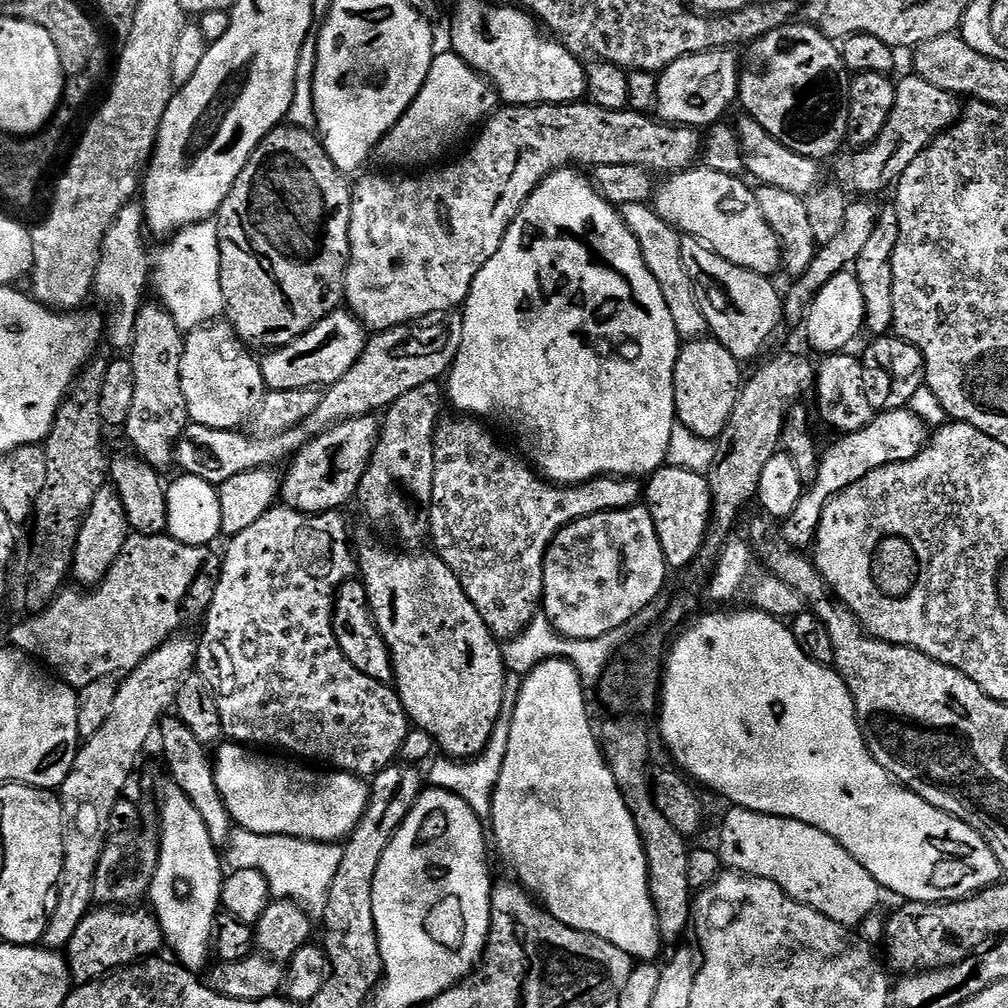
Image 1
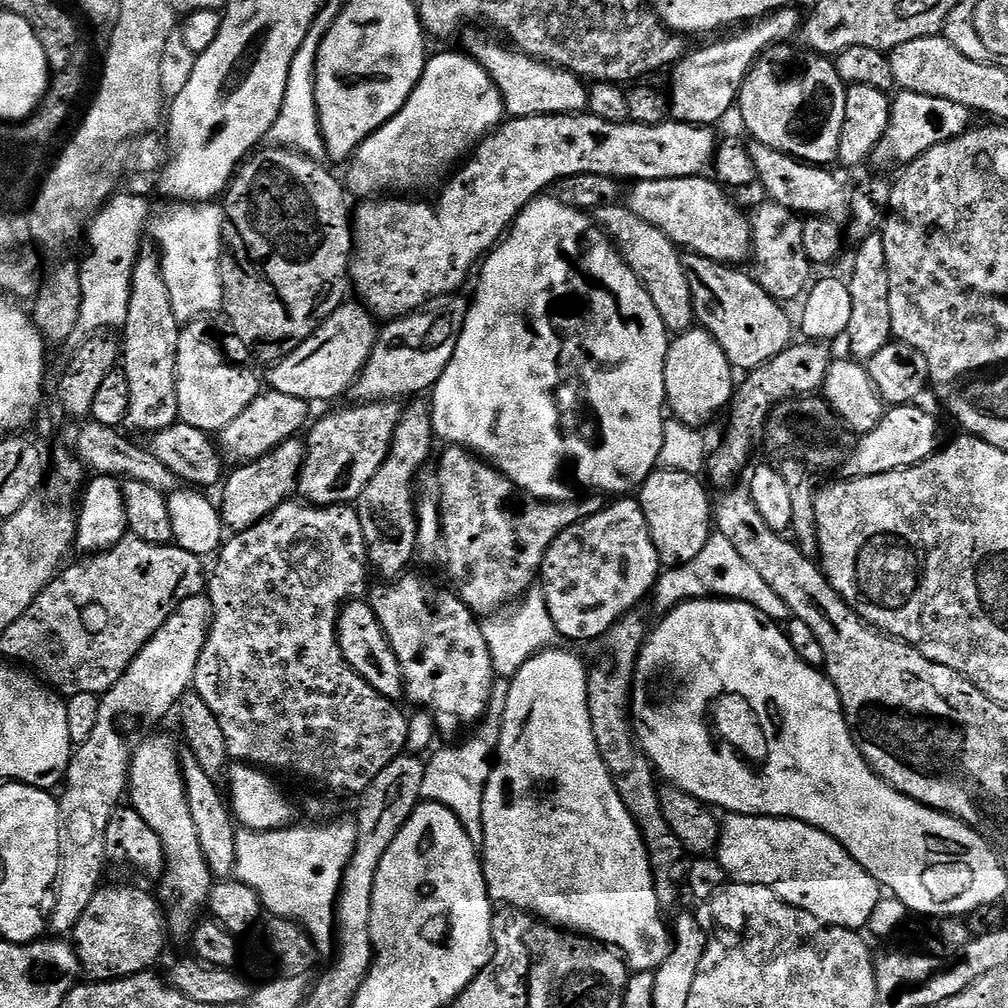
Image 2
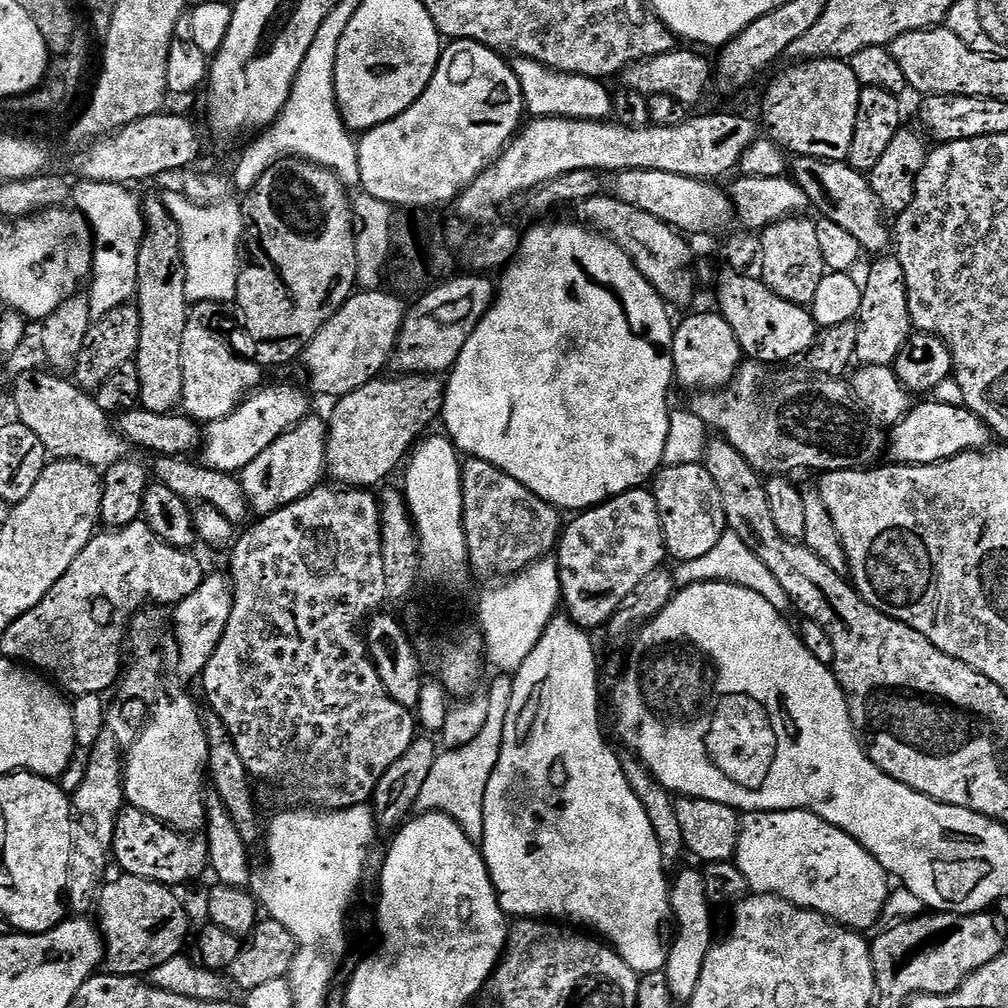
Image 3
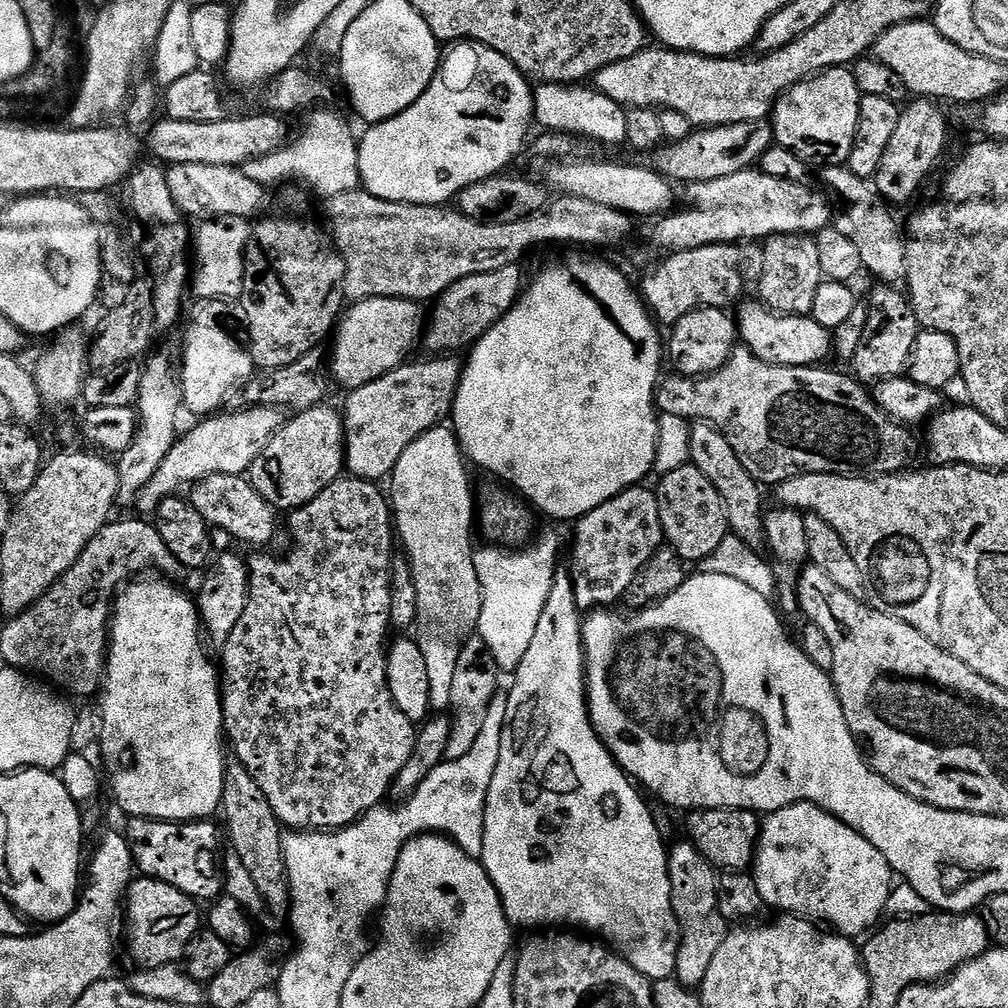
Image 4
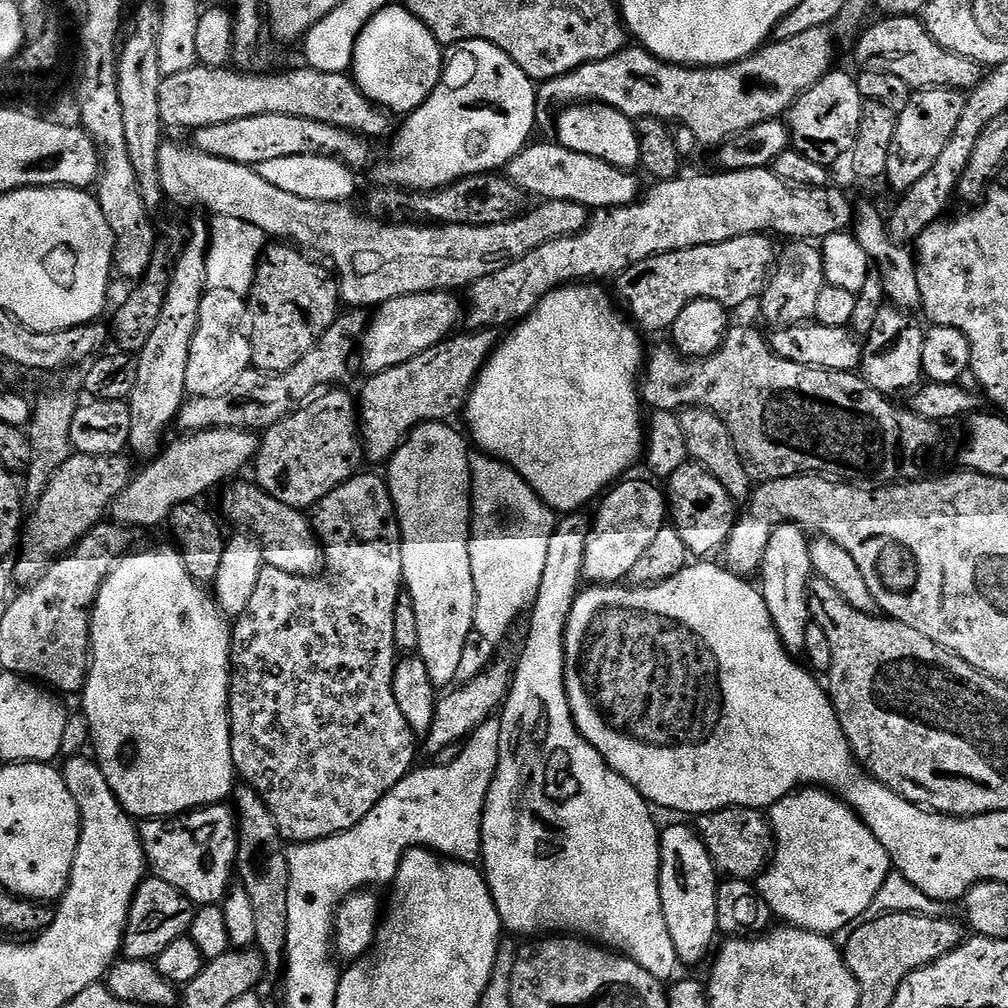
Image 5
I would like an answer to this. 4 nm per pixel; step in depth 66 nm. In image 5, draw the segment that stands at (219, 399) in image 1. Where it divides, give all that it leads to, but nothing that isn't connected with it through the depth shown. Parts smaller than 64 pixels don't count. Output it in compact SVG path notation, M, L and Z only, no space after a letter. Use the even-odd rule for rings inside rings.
M208 288L200 307L200 325L190 346L190 362L186 366L186 393L189 397L209 396L228 389L252 362L252 315L247 299L230 290Z

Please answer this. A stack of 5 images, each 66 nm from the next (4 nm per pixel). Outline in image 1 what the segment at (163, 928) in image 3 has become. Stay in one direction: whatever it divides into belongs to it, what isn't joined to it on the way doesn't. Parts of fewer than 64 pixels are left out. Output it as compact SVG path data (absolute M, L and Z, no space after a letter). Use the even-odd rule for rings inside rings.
M96 906L86 918L82 918L82 923L78 925L78 930L74 930L74 938L70 938L66 949L68 969L72 971L73 981L77 985L102 980L117 970L139 964L140 961L155 957L159 953L156 951L164 944L160 923L156 921L151 911L143 912L142 909L140 906Z

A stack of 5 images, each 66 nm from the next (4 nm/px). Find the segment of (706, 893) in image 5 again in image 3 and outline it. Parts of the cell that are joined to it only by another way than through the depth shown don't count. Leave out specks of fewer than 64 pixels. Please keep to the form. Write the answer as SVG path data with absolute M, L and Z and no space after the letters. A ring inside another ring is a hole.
M688 868L680 872L670 884L670 899L674 917L675 932L672 947L668 950L668 961L663 974L668 979L668 985L673 998L678 1002L692 999L694 990L698 990L698 978L702 978L702 966L706 962L706 954L714 943L712 936L713 905L709 904L704 893L703 871Z

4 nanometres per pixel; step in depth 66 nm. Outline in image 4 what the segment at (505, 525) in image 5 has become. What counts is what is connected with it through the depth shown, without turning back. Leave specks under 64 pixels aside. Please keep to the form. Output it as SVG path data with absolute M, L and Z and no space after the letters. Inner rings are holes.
M544 532L535 537L534 543L531 546L525 547L523 550L509 550L503 546L484 546L481 550L473 551L472 557L474 558L474 566L476 567L476 573L478 574L478 582L480 583L480 589L482 590L482 614L480 615L480 627L478 629L478 635L485 640L486 646L489 648L490 654L493 655L494 662L497 663L499 671L501 673L512 674L515 673L516 667L522 662L522 657L526 654L526 650L530 647L530 641L534 639L534 630L538 626L538 618L542 615L542 606L546 606L546 598L550 598L550 586L554 586L554 578L558 571L558 565L556 565L556 555L560 552L560 536L556 532Z

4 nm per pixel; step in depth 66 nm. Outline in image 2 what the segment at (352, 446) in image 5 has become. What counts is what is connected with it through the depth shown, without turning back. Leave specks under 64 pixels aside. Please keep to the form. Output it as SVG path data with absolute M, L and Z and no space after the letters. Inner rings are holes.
M293 438L282 442L273 452L268 452L256 460L241 463L236 466L240 468L234 469L233 472L231 469L222 484L224 504L222 502L219 505L220 515L223 517L223 527L233 533L244 532L250 526L262 522L262 518L266 518L280 504L295 497L305 455L305 441Z

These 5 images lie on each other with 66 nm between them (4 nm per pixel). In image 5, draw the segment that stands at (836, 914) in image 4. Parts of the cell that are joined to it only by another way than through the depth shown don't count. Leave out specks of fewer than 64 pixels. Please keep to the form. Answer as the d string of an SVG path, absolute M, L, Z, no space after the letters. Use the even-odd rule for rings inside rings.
M805 786L772 805L770 823L774 851L768 867L759 877L758 887L773 917L780 919L781 916L785 925L811 932L837 934L851 929L865 915L863 912L871 909L878 890L882 890L882 882L886 882L893 871L892 860L882 842L874 838L872 831L862 823L859 814L849 804L819 786Z

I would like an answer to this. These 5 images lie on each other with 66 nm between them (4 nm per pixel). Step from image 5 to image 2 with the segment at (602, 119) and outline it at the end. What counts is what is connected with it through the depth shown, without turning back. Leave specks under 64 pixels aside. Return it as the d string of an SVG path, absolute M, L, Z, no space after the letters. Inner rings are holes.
M476 26L469 27L463 36L463 47L487 68L499 84L504 93L507 111L513 117L575 114L589 107L589 85L576 73L559 68L547 60L537 60L535 56L528 56L524 51L512 46L503 48L500 44L488 44L487 34L479 32Z

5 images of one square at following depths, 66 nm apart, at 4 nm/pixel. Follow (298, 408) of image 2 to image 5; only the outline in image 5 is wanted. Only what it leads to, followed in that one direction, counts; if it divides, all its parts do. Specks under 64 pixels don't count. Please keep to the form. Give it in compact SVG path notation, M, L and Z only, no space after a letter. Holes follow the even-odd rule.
M211 428L181 437L172 445L169 443L141 476L140 473L133 475L124 492L113 500L110 516L115 523L129 530L163 525L174 506L199 501L200 495L210 491L215 484L223 485L236 478L231 476L238 475L247 464L249 467L258 451L257 433L237 428Z

